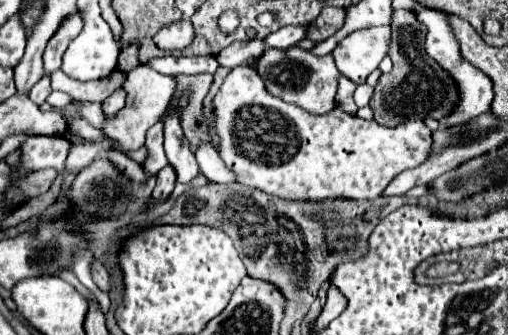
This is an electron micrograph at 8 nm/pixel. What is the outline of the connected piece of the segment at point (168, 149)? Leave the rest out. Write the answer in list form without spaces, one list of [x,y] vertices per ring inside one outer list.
[[[191,91],[181,93],[171,101],[171,109],[167,111],[163,123],[165,123],[165,153],[169,159],[169,165],[173,165],[177,173],[179,183],[189,183],[197,173],[199,165],[195,161],[193,151],[189,149],[189,141],[185,139],[181,131],[181,111],[185,103],[189,101]]]

